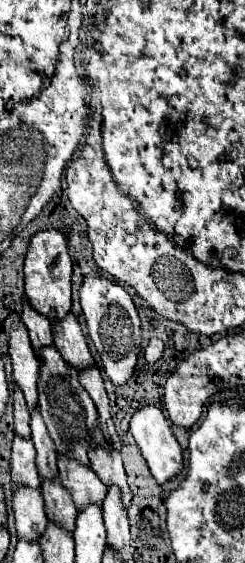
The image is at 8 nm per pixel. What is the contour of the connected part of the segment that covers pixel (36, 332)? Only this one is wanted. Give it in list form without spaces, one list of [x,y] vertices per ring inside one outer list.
[[[24,299],[24,311],[22,311],[22,321],[30,333],[30,341],[32,341],[32,347],[34,351],[38,353],[40,347],[44,345],[52,345],[52,331],[50,331],[50,321],[36,313],[36,309],[30,307],[28,299]]]

